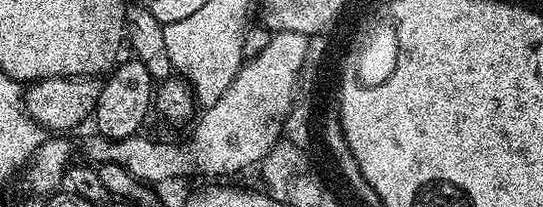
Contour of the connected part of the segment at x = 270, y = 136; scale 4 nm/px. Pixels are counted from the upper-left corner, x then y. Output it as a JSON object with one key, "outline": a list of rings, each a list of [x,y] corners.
{"outline":[[[286,31],[285,33],[273,33],[270,43],[262,47],[262,51],[256,57],[247,58],[237,77],[230,83],[220,99],[212,106],[203,110],[200,122],[199,117],[195,122],[196,130],[192,133],[192,139],[185,145],[163,145],[160,141],[151,141],[145,135],[127,137],[110,141],[106,137],[92,135],[92,138],[84,145],[84,153],[89,162],[103,163],[109,161],[122,166],[130,175],[134,175],[139,181],[145,183],[163,183],[173,179],[186,179],[190,173],[206,173],[216,177],[222,177],[226,173],[240,173],[243,169],[259,166],[275,145],[281,140],[284,131],[284,120],[292,110],[292,103],[298,96],[298,82],[300,73],[306,68],[308,61],[309,38],[302,33]]]}

